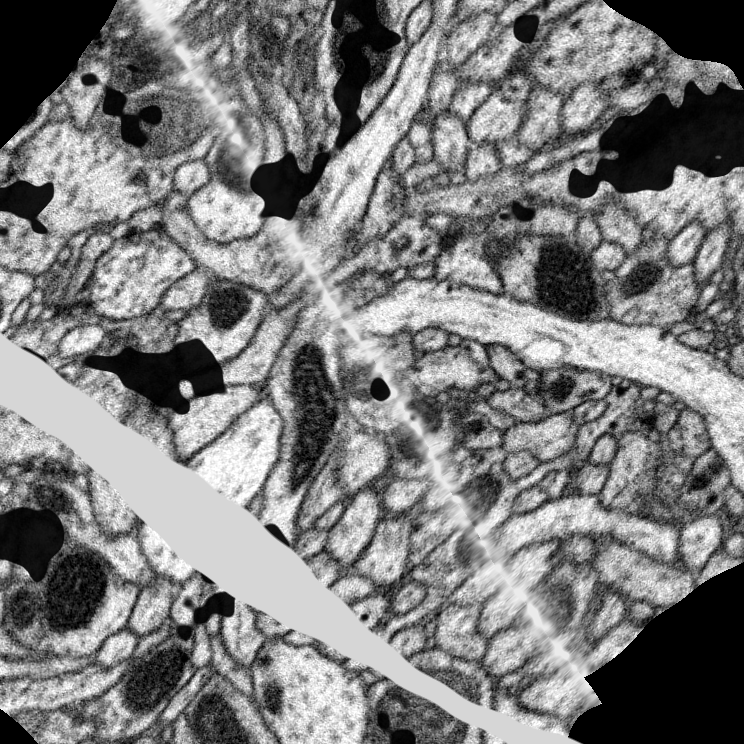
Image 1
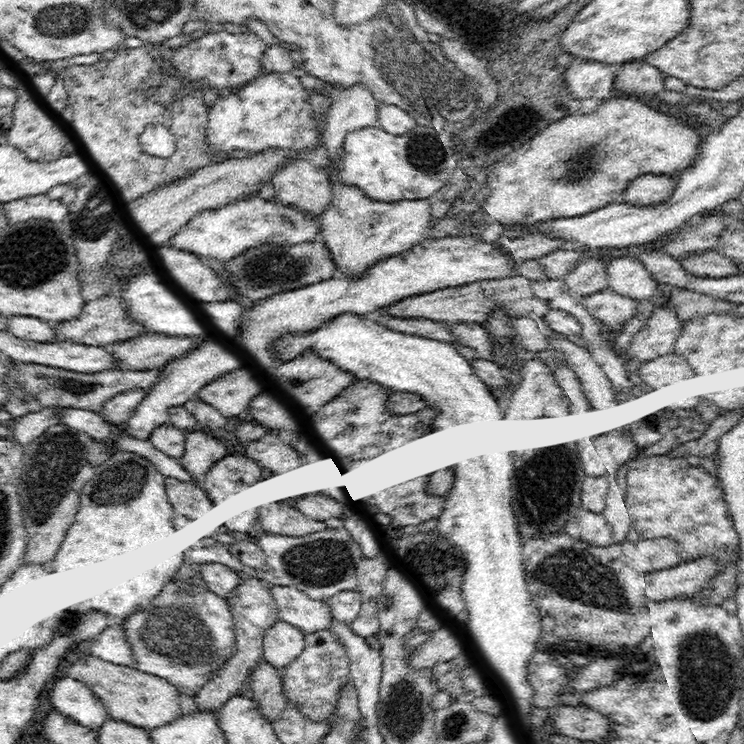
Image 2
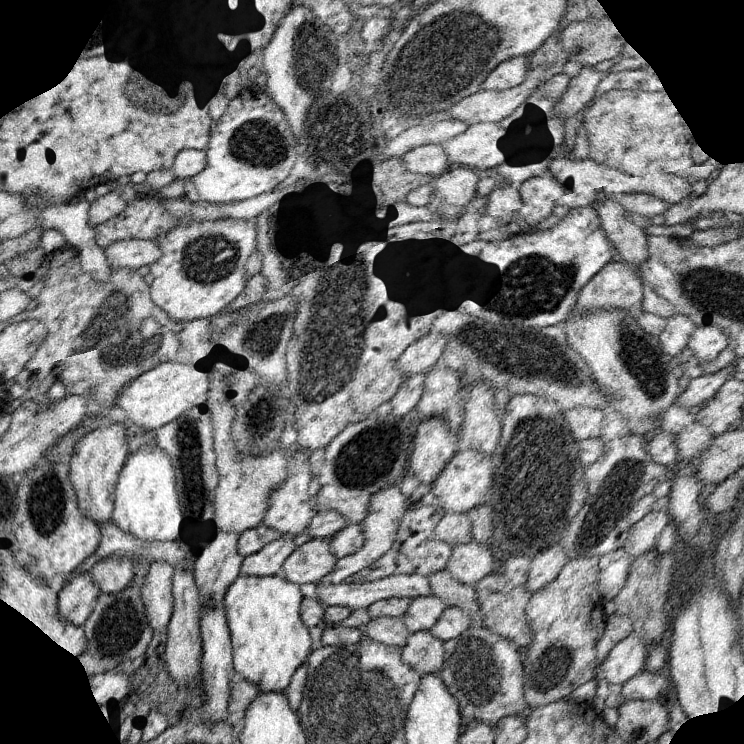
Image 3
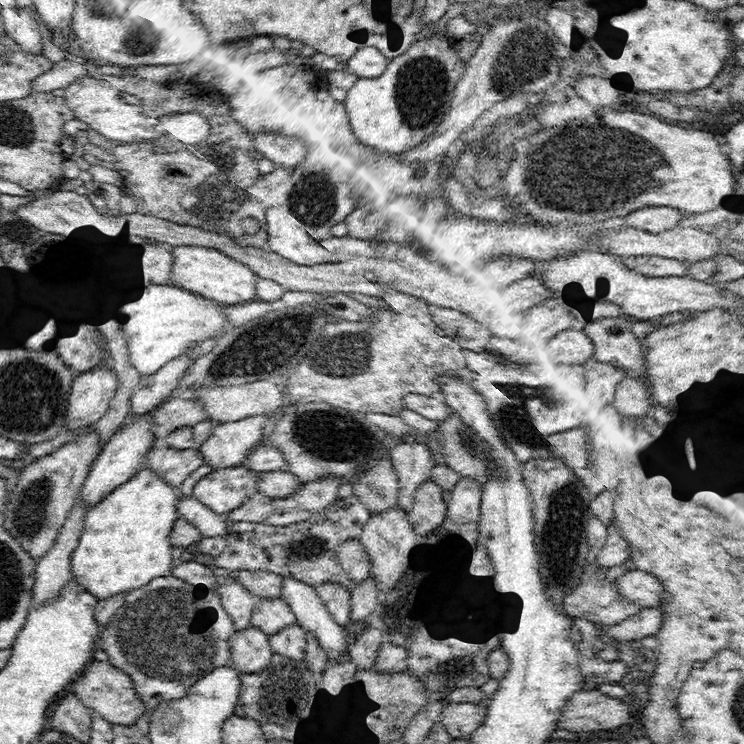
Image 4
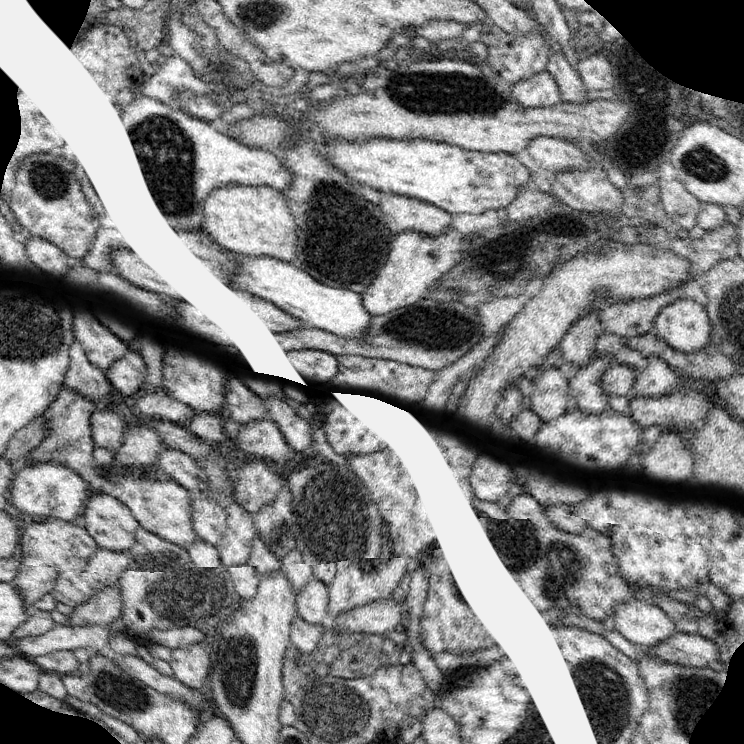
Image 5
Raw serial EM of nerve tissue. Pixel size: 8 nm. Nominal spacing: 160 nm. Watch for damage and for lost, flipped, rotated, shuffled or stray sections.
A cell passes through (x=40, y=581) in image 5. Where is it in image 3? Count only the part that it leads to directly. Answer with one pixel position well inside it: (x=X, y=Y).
(x=389, y=629)

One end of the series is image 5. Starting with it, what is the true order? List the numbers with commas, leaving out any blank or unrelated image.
5, 2, 1, 4, 3

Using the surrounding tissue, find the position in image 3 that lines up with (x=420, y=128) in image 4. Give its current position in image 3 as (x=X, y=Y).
(x=276, y=168)

